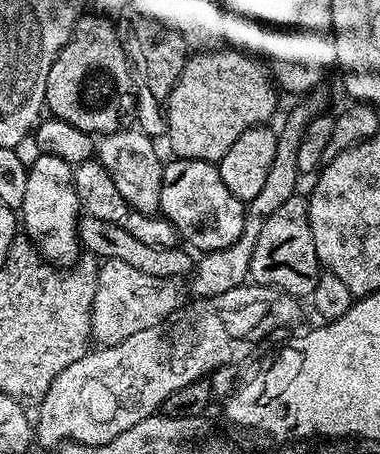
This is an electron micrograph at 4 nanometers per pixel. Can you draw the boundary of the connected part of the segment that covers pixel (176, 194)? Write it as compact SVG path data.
M186 157L168 162L163 171L159 203L160 216L177 228L180 240L194 250L201 249L202 254L227 249L243 235L246 202L227 191L227 183L223 183L214 162Z

